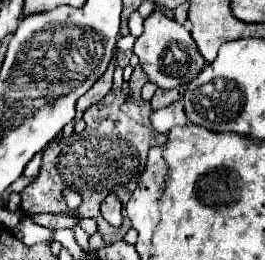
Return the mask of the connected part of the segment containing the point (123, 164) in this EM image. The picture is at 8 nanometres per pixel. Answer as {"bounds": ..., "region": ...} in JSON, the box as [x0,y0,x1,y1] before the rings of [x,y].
{"bounds":[20,65,166,243],"region":[[[140,65],[134,67],[134,85],[128,89],[128,93],[132,95],[132,99],[126,99],[126,91],[122,89],[116,89],[116,91],[110,91],[100,103],[98,103],[98,109],[88,109],[84,111],[84,121],[86,121],[86,129],[80,133],[80,135],[74,135],[72,139],[68,139],[68,147],[66,147],[66,139],[60,141],[60,149],[58,151],[50,151],[50,147],[46,147],[46,151],[42,151],[42,167],[40,167],[40,173],[38,173],[38,179],[32,181],[20,195],[22,195],[22,205],[20,209],[24,213],[68,213],[66,211],[66,205],[62,205],[62,191],[64,189],[70,189],[70,191],[76,191],[82,195],[82,205],[74,211],[74,215],[78,217],[90,217],[96,221],[98,225],[98,231],[100,235],[104,237],[106,243],[114,243],[114,241],[120,241],[124,239],[126,231],[130,229],[130,221],[124,221],[122,227],[112,227],[104,221],[102,213],[100,213],[100,203],[104,197],[108,195],[116,195],[120,197],[122,203],[128,203],[132,191],[136,189],[136,183],[138,183],[138,177],[140,173],[144,171],[144,165],[146,165],[146,155],[148,155],[148,149],[154,147],[154,145],[164,145],[166,143],[166,135],[158,133],[152,123],[150,123],[150,103],[144,101],[140,97],[140,87],[146,83],[146,73],[142,71]]]}

